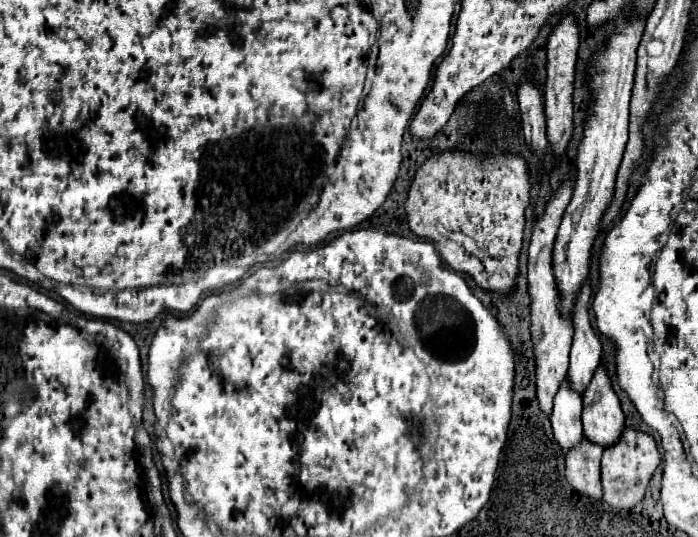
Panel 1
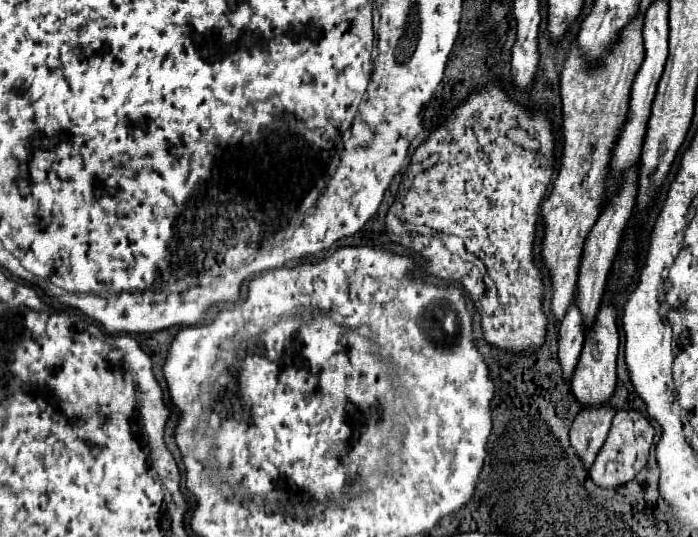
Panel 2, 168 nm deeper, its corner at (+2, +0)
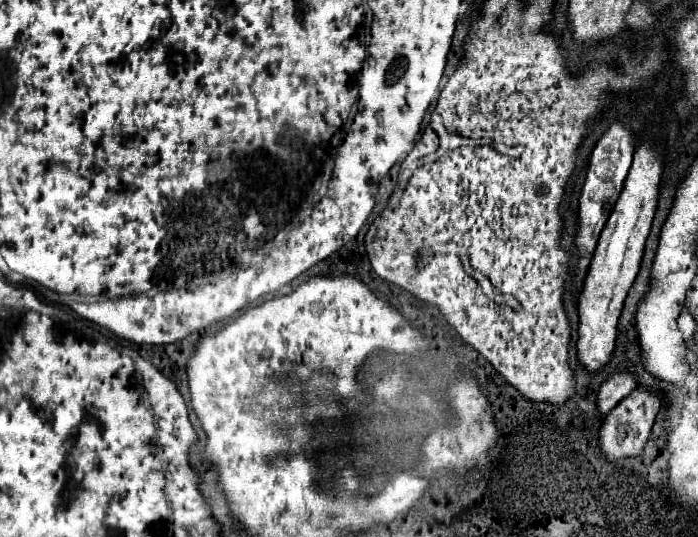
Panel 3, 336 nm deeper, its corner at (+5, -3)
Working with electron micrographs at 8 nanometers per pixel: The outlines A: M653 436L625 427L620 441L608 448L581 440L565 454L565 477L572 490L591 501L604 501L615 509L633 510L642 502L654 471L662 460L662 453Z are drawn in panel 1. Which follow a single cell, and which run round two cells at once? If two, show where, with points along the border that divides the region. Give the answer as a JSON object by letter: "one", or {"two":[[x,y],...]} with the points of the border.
{"A":{"two":[[605,448],[600,459],[602,500]]}}

